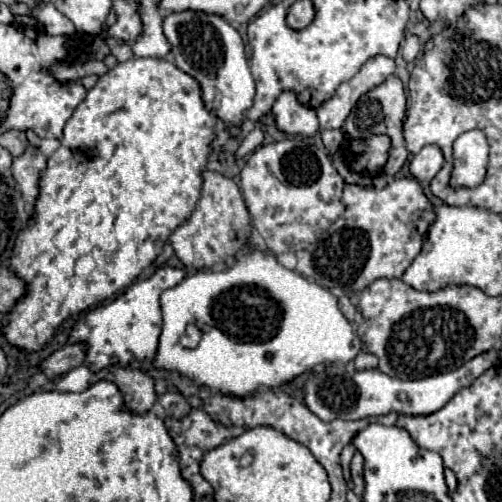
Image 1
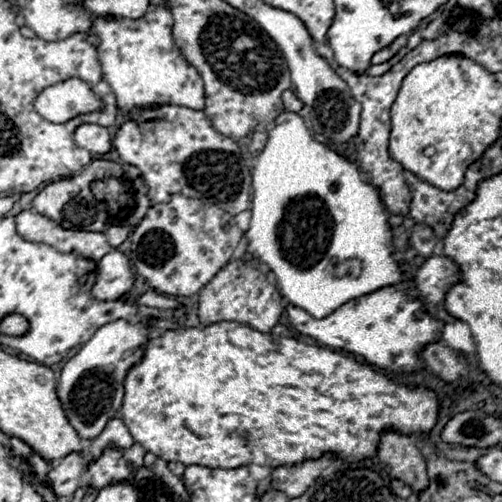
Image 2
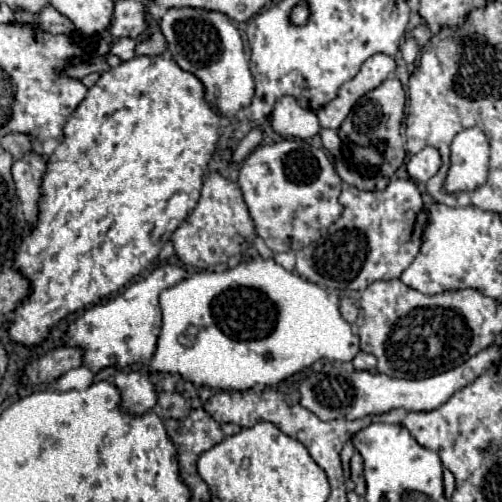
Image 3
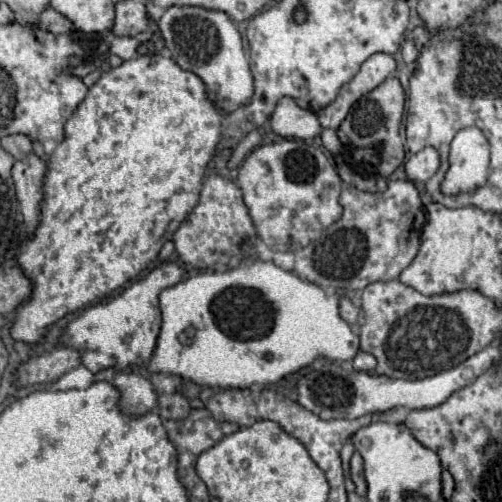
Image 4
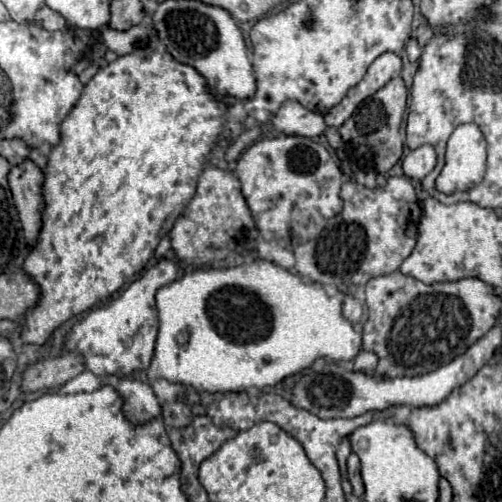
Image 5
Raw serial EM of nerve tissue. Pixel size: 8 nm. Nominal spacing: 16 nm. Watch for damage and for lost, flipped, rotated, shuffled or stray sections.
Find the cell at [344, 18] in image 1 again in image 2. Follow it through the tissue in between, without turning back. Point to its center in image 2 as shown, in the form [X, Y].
[4, 275]

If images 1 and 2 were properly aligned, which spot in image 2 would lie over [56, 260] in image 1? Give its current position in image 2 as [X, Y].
[350, 418]

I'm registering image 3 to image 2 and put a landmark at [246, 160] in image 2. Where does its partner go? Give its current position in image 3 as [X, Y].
[338, 290]

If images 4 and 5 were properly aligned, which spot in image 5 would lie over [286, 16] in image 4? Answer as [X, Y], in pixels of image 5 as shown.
[294, 23]

